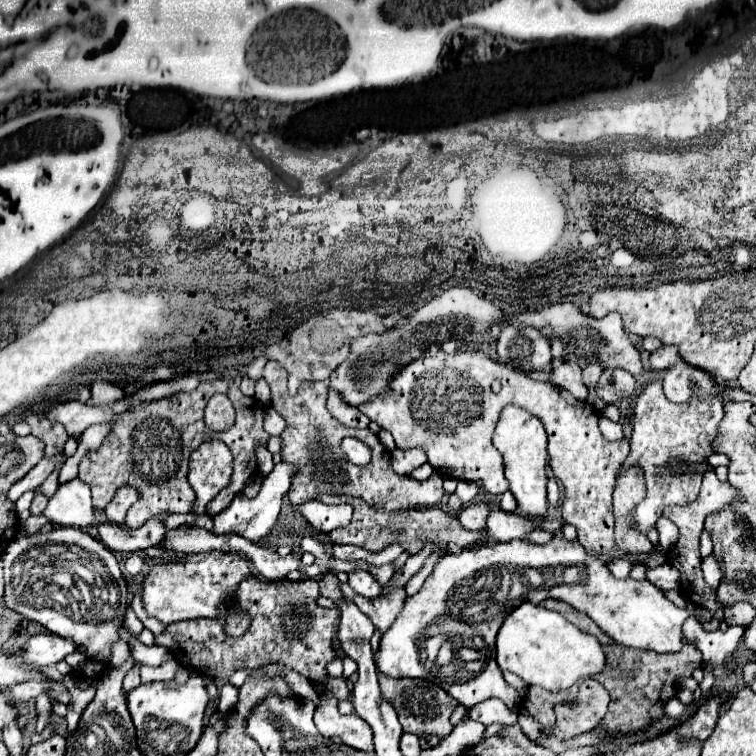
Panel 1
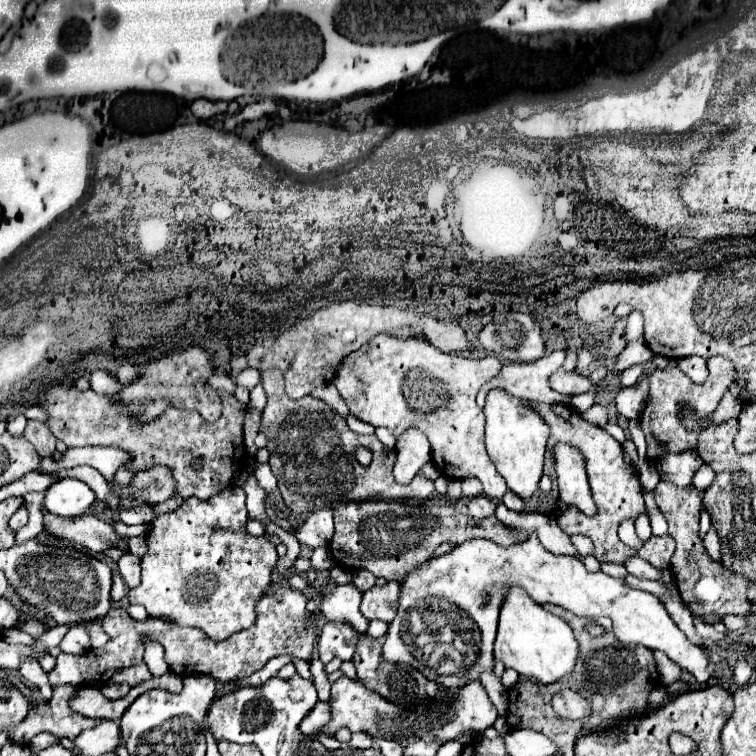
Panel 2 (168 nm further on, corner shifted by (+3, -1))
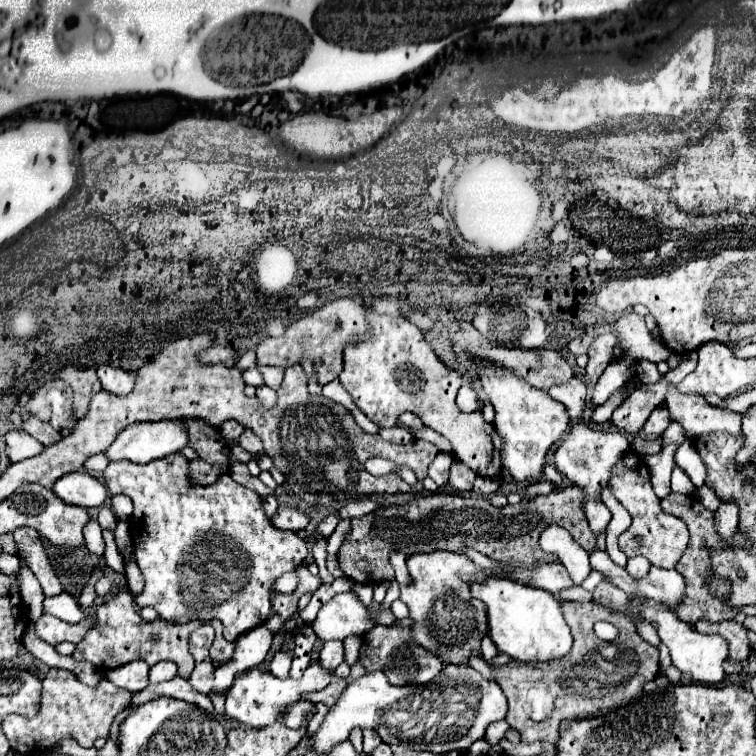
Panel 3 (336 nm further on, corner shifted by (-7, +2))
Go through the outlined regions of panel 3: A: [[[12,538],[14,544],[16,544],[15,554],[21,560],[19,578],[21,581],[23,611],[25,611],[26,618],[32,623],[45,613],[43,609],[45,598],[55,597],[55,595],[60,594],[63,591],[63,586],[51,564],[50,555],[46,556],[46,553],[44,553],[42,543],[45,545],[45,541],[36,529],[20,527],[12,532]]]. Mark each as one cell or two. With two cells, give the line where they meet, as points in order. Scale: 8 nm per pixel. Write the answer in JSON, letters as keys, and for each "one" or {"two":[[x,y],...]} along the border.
{"A":{"two":[[21,564],[34,575],[45,597]]}}

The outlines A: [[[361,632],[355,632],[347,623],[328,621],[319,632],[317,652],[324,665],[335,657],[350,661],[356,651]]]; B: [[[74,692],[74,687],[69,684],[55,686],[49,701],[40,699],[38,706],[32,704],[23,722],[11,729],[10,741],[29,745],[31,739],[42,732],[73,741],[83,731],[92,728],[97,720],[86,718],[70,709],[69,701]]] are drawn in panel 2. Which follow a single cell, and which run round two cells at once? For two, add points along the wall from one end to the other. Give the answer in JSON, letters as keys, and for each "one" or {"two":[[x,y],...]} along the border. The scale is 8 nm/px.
{"A":"one","B":"one"}

